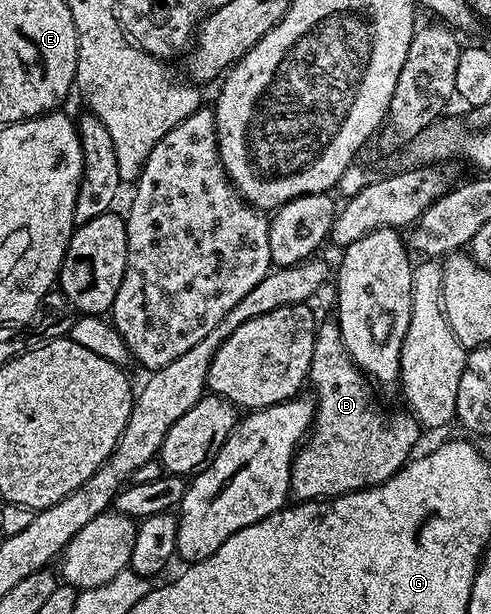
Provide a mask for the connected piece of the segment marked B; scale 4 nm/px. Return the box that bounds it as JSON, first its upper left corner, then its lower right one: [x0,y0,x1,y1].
[290,318,419,501]

